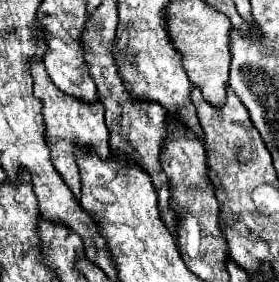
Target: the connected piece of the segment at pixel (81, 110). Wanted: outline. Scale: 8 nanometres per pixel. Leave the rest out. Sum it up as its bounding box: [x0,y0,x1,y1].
[29,59,109,199]

